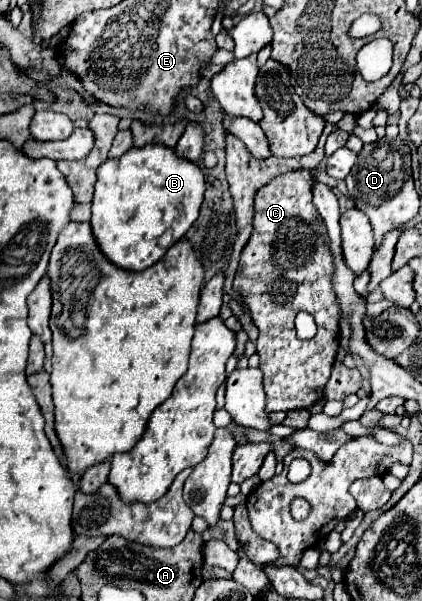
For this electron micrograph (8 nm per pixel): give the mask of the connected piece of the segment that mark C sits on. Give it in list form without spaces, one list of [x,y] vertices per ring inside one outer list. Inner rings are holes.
[[[289,171],[275,177],[269,185],[261,187],[255,197],[255,219],[253,235],[245,245],[239,261],[239,271],[233,281],[233,289],[247,303],[253,323],[259,329],[257,353],[261,357],[259,369],[263,371],[263,387],[267,393],[267,411],[293,411],[309,409],[323,397],[325,383],[329,381],[331,367],[339,349],[339,305],[335,301],[335,291],[331,289],[333,257],[329,253],[327,237],[315,225],[317,211],[313,209],[313,173],[311,171]],[[299,311],[307,311],[315,317],[317,333],[309,341],[295,337],[293,319]]]

